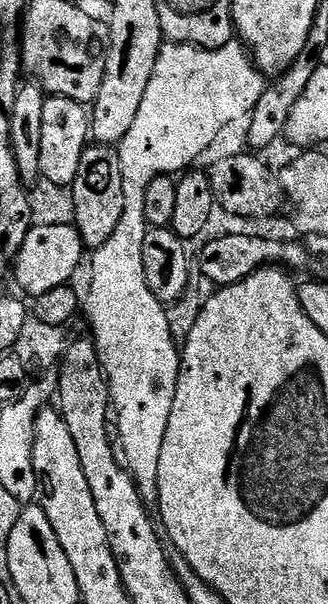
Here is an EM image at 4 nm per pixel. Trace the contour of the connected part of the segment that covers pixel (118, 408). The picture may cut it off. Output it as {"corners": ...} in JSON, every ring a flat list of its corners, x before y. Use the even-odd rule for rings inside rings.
{"corners":[[232,40,220,50,203,50,199,46,186,44,165,44,159,53,157,68,153,68,153,80,149,80,149,88,145,88,145,100,141,100,137,120,133,120,133,128,129,128,129,132,117,146,125,184,125,212,123,222,117,224,114,238,105,240,105,244,94,251,91,291,85,294,85,314,87,310,87,322,91,325,89,334,99,349,99,359,103,361,103,371,106,372,111,387,113,414,121,428,118,445,125,457,126,469,135,479,135,485,143,497,143,505,148,508,158,507,159,504,161,448,165,440,165,428,169,428,169,416,173,412,173,400,179,383,181,350,170,332,168,311,164,303,153,296,145,276,145,238,149,229,145,216,145,196,153,180,166,174,182,175,188,168,194,167,198,163,195,161,222,136,223,102,254,104,261,100,264,89,263,71,249,57,246,45,238,41]]}

